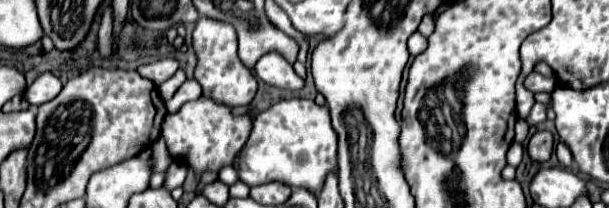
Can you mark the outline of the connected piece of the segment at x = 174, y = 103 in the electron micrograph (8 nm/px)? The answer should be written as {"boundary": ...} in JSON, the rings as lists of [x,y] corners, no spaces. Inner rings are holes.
{"boundary":[[[187,79],[183,87],[179,87],[172,99],[165,103],[167,113],[175,113],[184,103],[191,99],[199,99],[201,95],[202,88],[201,85],[197,85],[197,79]]]}

